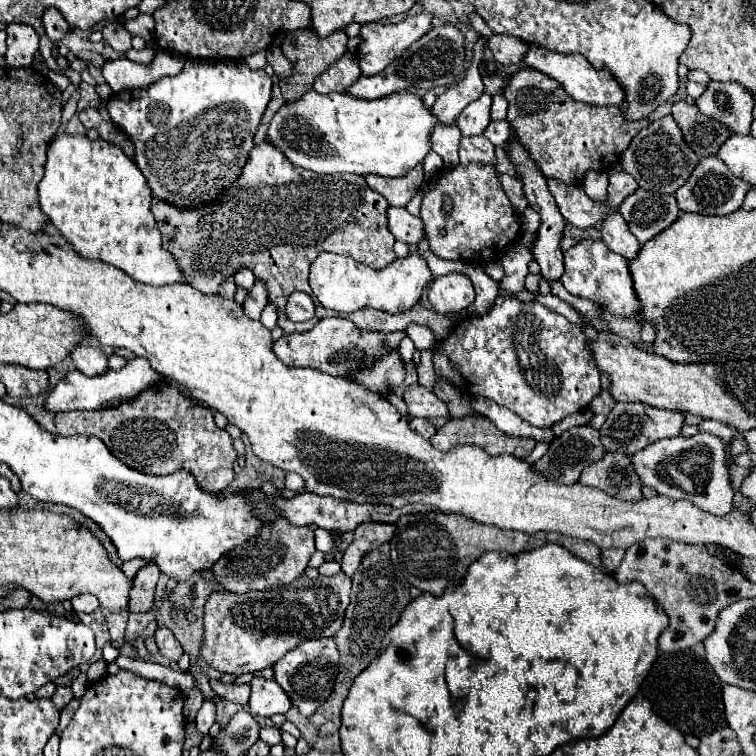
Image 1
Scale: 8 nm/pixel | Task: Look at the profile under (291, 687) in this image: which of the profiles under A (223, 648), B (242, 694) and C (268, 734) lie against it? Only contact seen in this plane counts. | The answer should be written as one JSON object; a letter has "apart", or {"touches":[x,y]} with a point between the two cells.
{"A":{"touches":[299,644]},"B":"apart","C":"apart"}

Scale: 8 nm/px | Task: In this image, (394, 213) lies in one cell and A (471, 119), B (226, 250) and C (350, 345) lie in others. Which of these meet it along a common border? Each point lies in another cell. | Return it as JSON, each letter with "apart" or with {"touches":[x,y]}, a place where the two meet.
{"A":"apart","B":{"touches":[387,225]},"C":"apart"}

